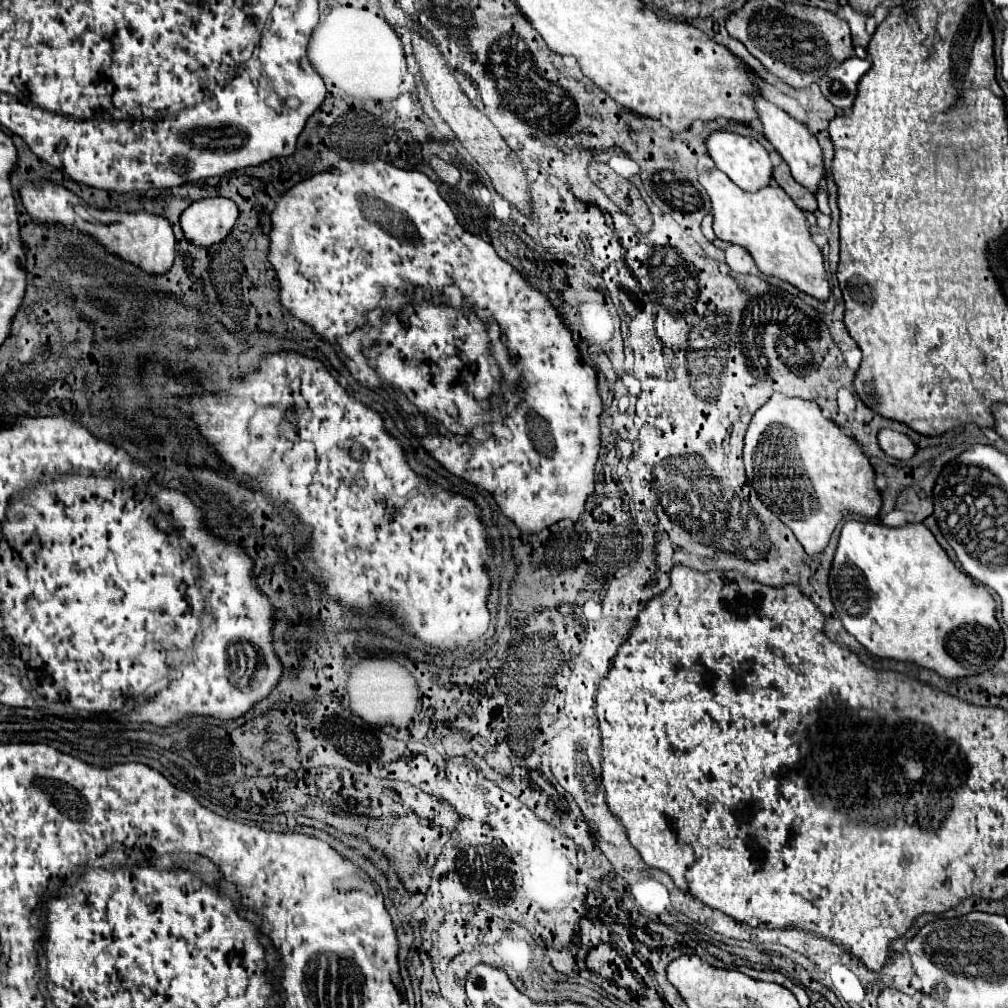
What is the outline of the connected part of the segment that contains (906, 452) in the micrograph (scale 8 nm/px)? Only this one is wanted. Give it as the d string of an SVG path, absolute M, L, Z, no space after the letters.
M890 427L880 429L878 441L880 441L882 451L890 457L896 457L896 459L910 459L916 453L916 445L908 439L908 435L894 431Z

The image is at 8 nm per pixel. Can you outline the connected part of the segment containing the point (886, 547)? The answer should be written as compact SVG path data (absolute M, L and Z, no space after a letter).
M854 519L846 521L830 567L830 595L844 629L878 657L912 661L938 675L956 679L990 671L1004 651L1002 631L994 617L996 603L992 595L982 583L954 567L946 551L922 523L886 527Z

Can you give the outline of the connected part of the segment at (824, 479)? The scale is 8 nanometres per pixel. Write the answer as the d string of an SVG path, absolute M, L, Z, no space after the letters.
M774 393L754 415L744 437L744 469L760 501L792 529L800 545L808 555L826 549L828 539L836 525L848 513L862 517L876 517L880 511L880 491L874 485L874 469L866 457L862 457L856 441L840 431L840 427L820 413L820 407L812 401L798 397L786 397Z

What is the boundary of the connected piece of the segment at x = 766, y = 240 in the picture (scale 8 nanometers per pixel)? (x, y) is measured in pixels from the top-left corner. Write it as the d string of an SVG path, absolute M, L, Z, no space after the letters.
M720 169L698 171L698 181L708 191L712 201L714 233L718 239L744 247L762 273L788 281L820 301L828 299L830 287L826 281L822 253L810 237L802 209L794 205L782 187L766 185L754 193L748 193L732 183L732 179Z

